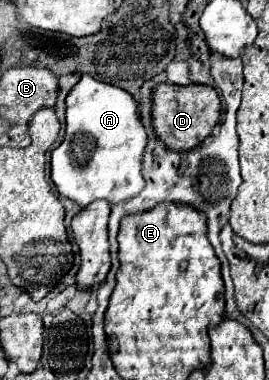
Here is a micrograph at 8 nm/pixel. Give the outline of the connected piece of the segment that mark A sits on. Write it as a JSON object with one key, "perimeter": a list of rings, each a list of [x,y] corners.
{"perimeter":[[[83,75],[67,95],[67,129],[61,145],[51,153],[51,179],[59,195],[73,199],[81,207],[97,199],[109,203],[127,201],[145,185],[141,177],[145,145],[147,131],[131,93]]]}

